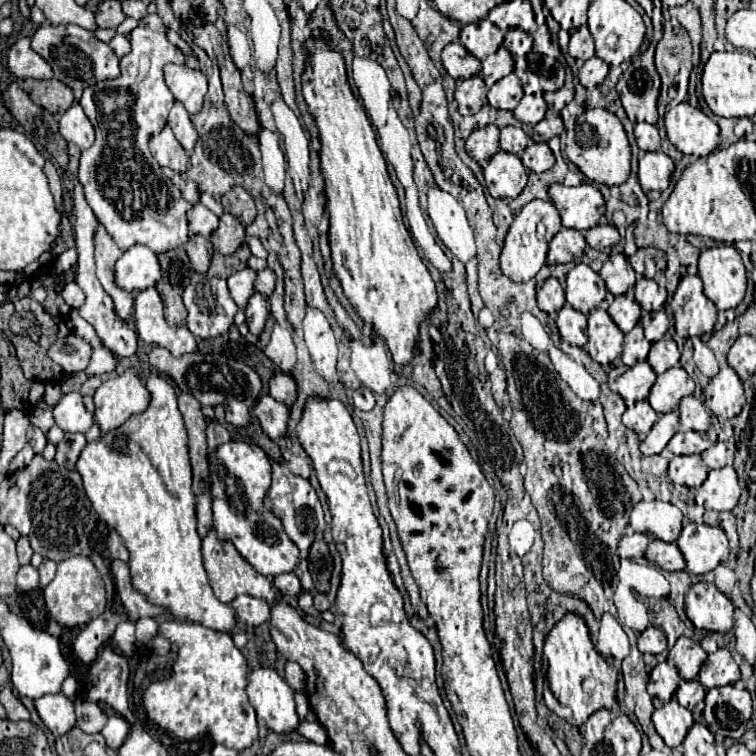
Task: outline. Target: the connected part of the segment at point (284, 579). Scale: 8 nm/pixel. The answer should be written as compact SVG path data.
M283 573L273 579L273 585L279 589L283 597L297 597L301 593L301 583L295 573Z

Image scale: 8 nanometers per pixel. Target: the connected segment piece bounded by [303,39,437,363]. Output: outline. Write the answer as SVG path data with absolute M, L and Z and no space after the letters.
M309 39L305 49L311 53L307 71L303 73L303 97L309 111L315 115L315 123L321 135L321 171L325 179L325 197L329 207L329 241L335 273L341 281L345 295L363 321L373 323L375 331L385 337L395 363L409 363L415 353L415 339L419 323L433 311L437 303L435 283L423 265L417 247L403 225L397 191L389 179L383 153L375 141L373 127L361 103L353 97L347 83L345 63L341 53L333 51L325 39Z

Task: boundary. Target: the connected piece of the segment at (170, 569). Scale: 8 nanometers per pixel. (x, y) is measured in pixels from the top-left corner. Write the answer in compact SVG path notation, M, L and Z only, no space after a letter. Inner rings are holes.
M149 375L145 385L151 393L151 405L135 415L135 425L125 423L123 453L109 447L103 435L85 445L75 469L83 477L85 493L98 519L123 537L131 553L133 587L151 603L167 607L177 619L229 631L235 625L235 611L213 595L203 567L201 541L195 529L187 429L177 409L175 391L159 375Z

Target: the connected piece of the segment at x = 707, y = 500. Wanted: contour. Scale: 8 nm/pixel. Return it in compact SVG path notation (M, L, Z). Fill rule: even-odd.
M733 467L711 469L703 483L703 507L713 511L731 511L741 495Z

